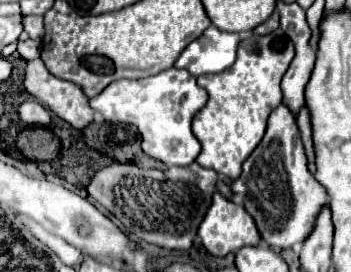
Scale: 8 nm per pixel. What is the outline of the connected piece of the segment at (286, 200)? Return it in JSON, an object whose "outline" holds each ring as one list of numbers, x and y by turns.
{"outline":[[280,104,268,118,264,140,242,166,240,178,232,182,232,192,244,198,246,212,254,218,260,238,270,248,292,248,304,242,316,224,316,216,328,204,328,194,308,172,308,160,298,134,296,118]]}

